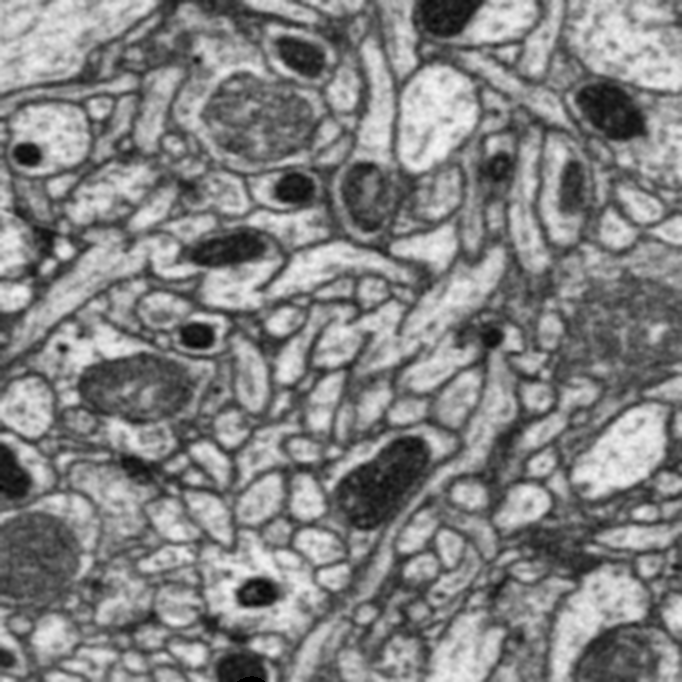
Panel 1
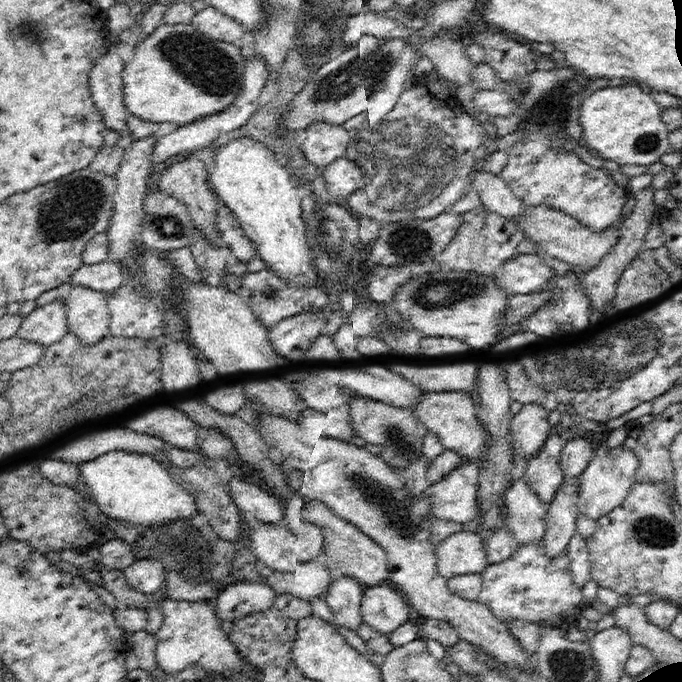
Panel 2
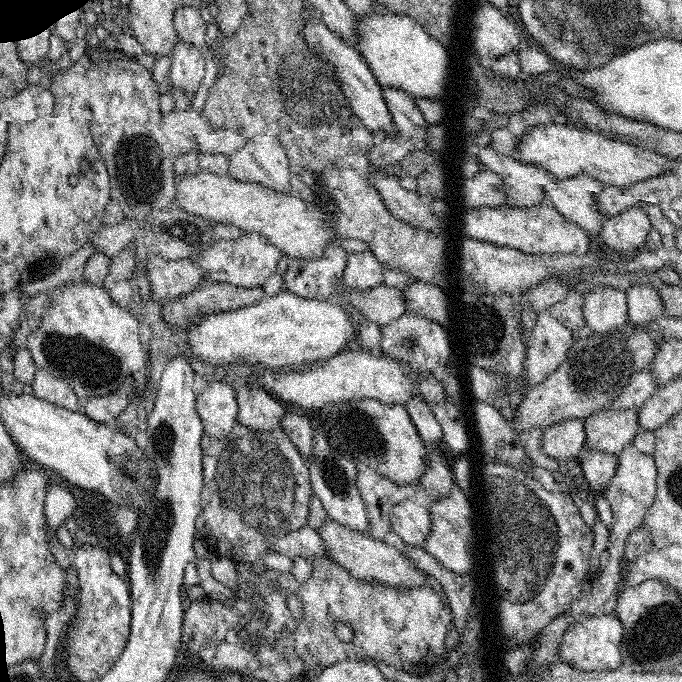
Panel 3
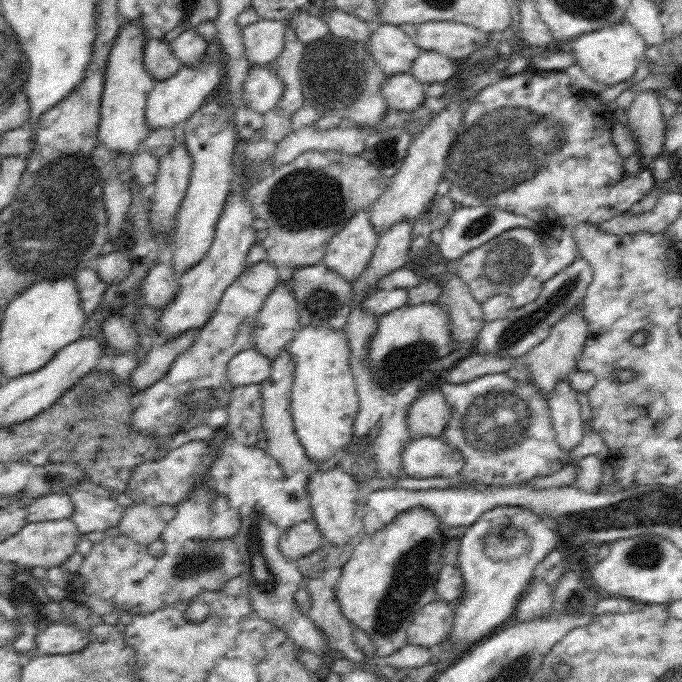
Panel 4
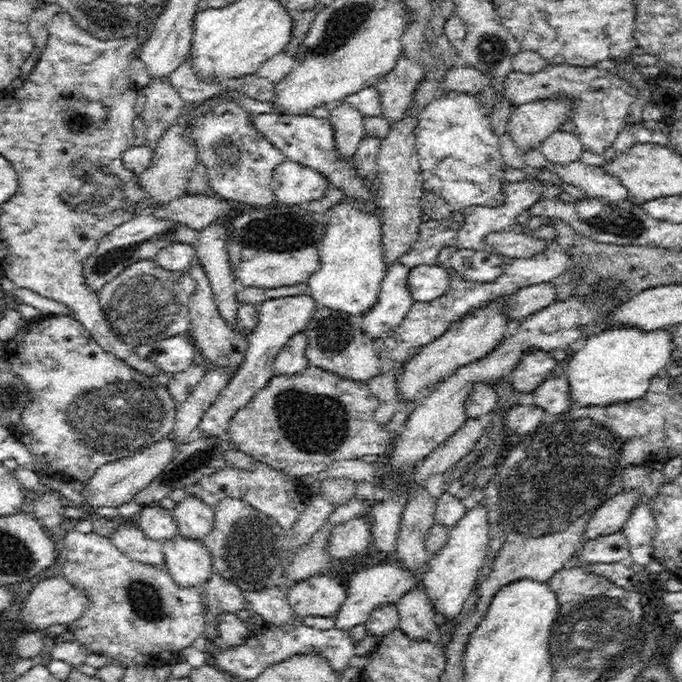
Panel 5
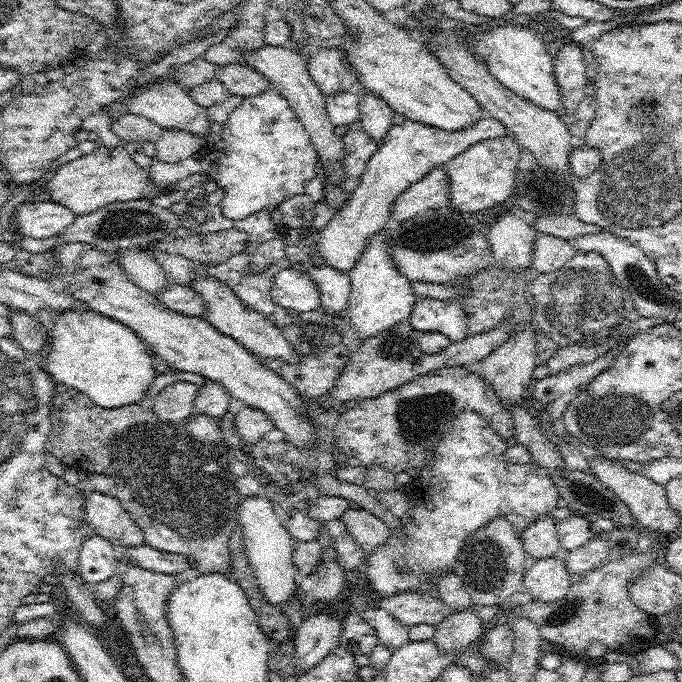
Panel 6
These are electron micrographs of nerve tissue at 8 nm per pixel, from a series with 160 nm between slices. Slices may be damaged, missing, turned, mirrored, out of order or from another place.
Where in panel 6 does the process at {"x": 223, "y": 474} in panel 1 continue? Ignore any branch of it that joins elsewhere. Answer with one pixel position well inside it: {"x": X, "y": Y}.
{"x": 547, "y": 581}

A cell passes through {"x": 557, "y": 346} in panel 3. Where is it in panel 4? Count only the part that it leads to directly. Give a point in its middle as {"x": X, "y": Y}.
{"x": 343, "y": 140}

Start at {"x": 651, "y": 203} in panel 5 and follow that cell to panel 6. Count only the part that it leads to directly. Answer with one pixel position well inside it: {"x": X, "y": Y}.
{"x": 40, "y": 220}

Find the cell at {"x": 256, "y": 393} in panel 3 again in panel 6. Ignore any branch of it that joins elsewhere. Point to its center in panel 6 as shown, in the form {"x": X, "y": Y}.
{"x": 431, "y": 192}

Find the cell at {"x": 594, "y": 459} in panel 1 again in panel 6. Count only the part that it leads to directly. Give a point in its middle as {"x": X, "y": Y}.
{"x": 87, "y": 351}

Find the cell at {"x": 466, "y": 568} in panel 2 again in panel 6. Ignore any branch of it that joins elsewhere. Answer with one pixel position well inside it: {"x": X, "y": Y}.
{"x": 370, "y": 533}

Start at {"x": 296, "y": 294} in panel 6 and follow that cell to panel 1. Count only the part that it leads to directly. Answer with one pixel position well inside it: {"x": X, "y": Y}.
{"x": 304, "y": 270}

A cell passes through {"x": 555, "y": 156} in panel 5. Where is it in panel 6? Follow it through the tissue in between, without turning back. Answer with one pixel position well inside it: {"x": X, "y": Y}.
{"x": 174, "y": 146}

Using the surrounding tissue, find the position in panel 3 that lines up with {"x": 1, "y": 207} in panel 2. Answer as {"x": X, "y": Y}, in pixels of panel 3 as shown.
{"x": 63, "y": 103}

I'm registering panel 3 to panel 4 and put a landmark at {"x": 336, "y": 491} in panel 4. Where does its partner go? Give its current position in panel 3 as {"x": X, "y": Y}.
{"x": 199, "y": 314}

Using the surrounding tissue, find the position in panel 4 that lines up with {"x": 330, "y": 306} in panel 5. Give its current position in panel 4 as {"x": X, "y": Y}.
{"x": 326, "y": 320}

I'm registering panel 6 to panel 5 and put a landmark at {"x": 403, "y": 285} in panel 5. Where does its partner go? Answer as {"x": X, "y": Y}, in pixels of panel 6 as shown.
{"x": 327, "y": 292}

